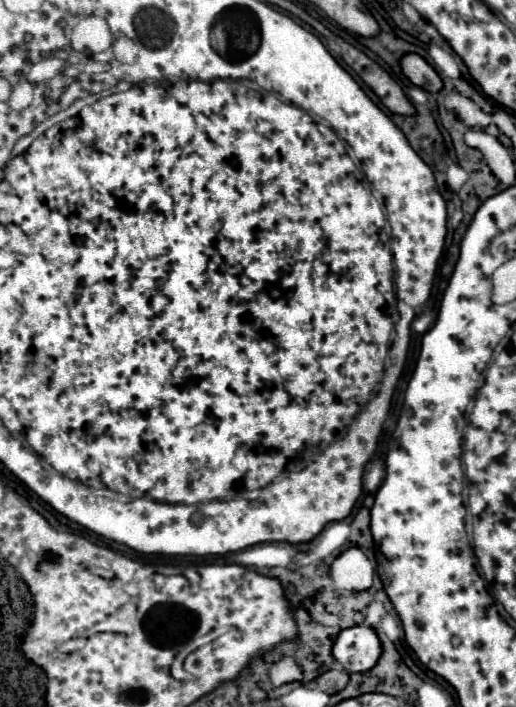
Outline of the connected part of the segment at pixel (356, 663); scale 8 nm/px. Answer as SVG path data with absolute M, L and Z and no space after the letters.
M360 624L338 634L332 654L348 672L366 672L376 666L382 644L374 628Z

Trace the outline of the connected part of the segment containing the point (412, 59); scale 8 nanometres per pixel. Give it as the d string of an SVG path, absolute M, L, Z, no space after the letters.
M404 54L400 58L400 66L402 66L404 76L412 84L416 84L416 86L420 86L420 88L424 88L426 92L432 92L432 94L440 92L442 80L436 74L436 70L422 56L418 56L418 54Z

